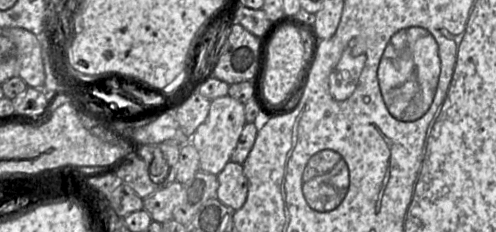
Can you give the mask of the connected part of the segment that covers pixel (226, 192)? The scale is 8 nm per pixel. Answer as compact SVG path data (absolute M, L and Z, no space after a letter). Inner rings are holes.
M229 161L217 175L218 189L216 197L232 210L243 206L247 198L248 180L242 164Z

